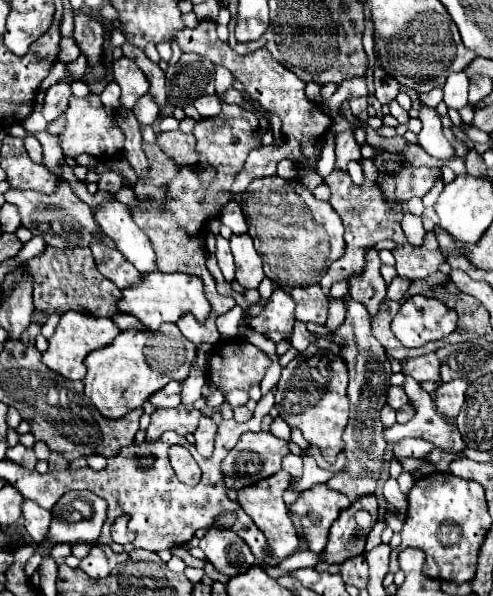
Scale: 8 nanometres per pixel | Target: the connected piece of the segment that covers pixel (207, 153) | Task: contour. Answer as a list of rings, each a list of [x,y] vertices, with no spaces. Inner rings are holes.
[[[221,103],[221,113],[217,117],[197,121],[197,125],[193,129],[193,135],[197,139],[199,161],[195,165],[187,167],[187,173],[197,175],[199,169],[211,167],[211,169],[215,169],[217,175],[233,175],[233,177],[237,177],[237,173],[245,165],[245,159],[247,159],[249,151],[261,147],[261,139],[255,137],[257,129],[259,129],[259,123],[257,123],[255,111],[245,111],[239,105]]]

